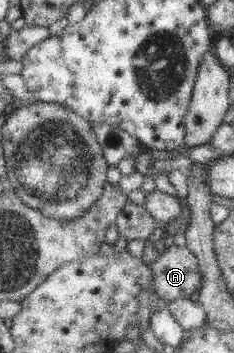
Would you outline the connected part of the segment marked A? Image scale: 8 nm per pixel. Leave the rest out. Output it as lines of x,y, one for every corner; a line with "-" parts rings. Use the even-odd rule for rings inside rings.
171,246
151,264
154,292
160,299
172,303
189,299
203,286
203,272
199,260
190,250

